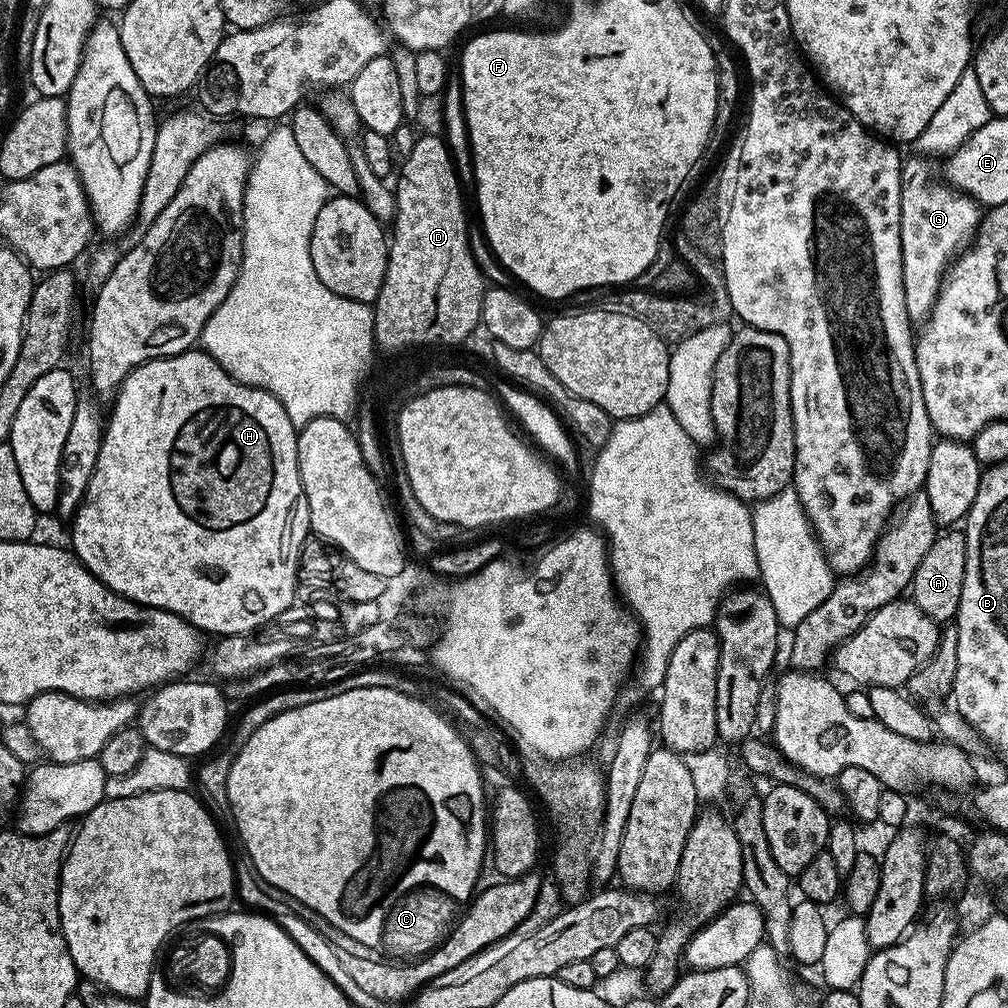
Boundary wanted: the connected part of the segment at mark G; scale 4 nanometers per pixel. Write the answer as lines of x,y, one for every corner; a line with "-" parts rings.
916,158
903,165
900,191
900,242
902,244
902,286
908,318
927,320
941,283
952,263
972,242
980,227
981,205
971,196
958,192
943,179
932,177
927,159

